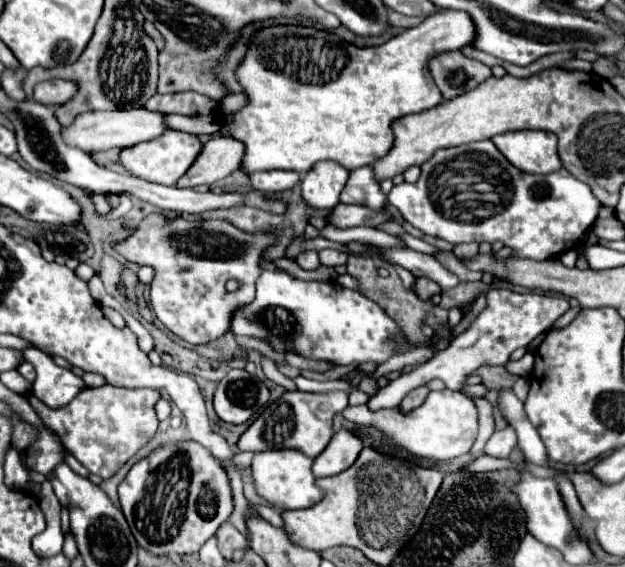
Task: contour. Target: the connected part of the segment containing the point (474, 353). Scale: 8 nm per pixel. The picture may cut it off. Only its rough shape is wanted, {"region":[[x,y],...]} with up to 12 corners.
{"region":[[492,288],[472,326],[368,402],[398,406],[440,378],[460,390],[506,364],[568,308],[560,296]]}

